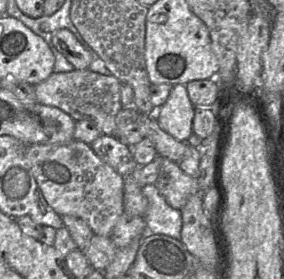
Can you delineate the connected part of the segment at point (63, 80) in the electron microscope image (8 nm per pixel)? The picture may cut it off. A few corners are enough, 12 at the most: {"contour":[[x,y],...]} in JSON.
{"contour":[[89,69],[52,73],[37,103],[116,136],[122,83]]}

